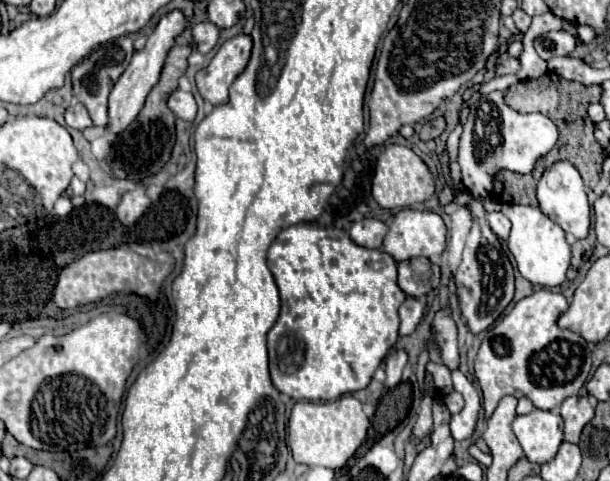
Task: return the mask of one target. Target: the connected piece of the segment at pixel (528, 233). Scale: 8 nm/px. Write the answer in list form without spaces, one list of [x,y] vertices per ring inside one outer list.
[[[502,205],[502,213],[510,219],[512,231],[508,237],[508,249],[516,259],[518,271],[532,285],[556,287],[566,279],[566,271],[570,267],[570,245],[566,241],[564,229],[548,219],[538,207],[532,205]]]

